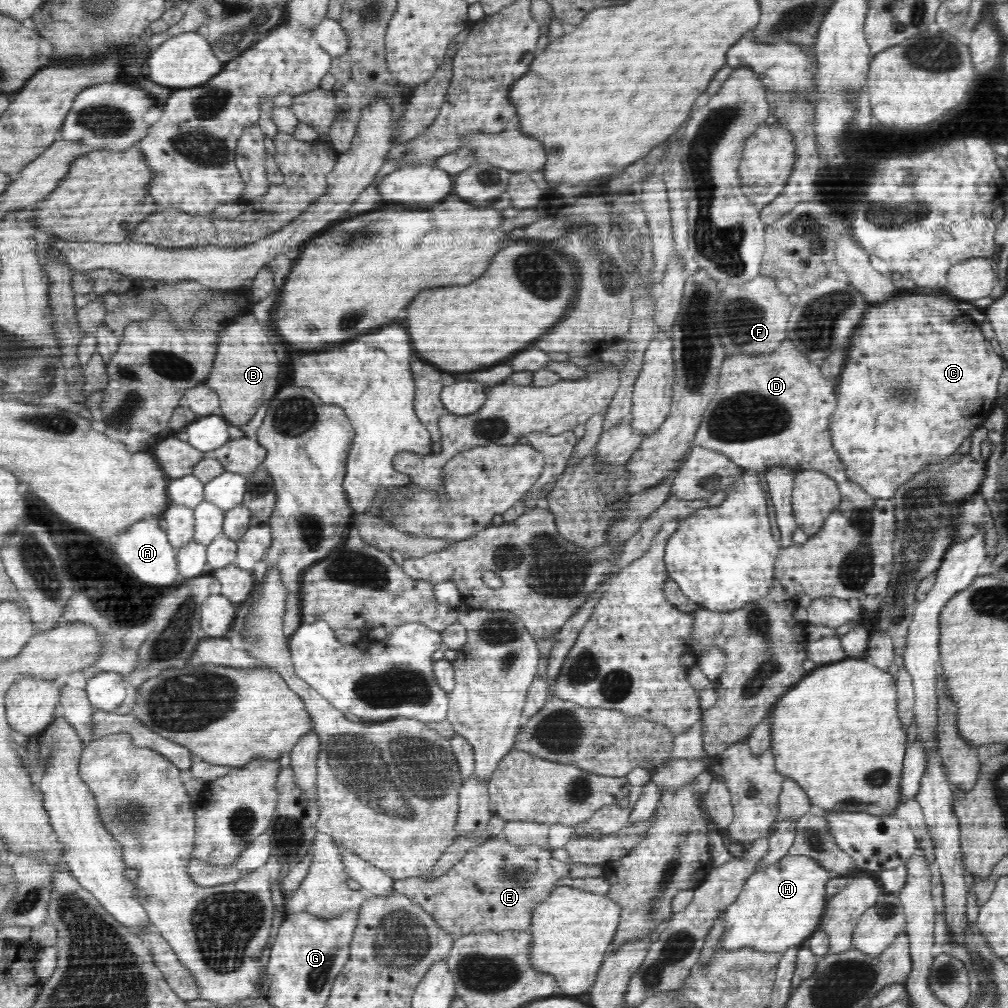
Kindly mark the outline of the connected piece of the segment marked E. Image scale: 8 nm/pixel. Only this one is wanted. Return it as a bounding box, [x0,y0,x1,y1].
[393,837,606,939]

